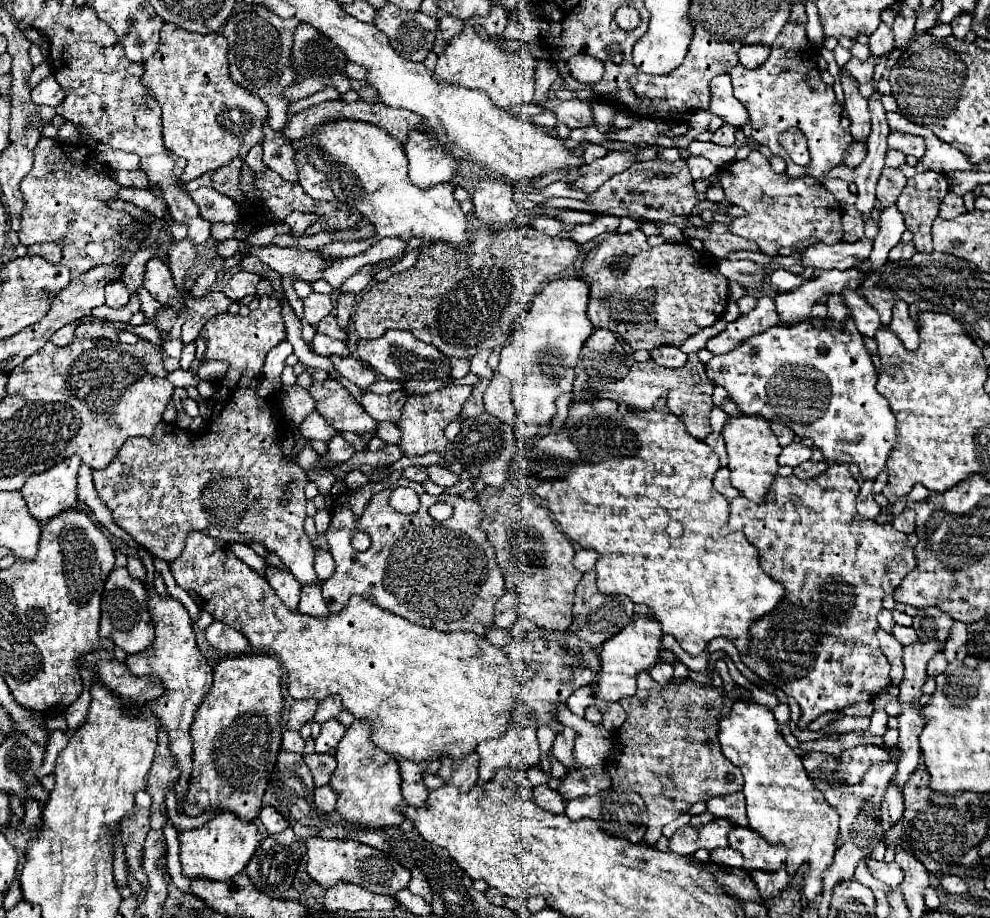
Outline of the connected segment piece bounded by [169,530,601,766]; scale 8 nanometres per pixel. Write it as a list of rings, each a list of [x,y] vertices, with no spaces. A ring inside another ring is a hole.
[[[201,530],[189,532],[181,556],[169,564],[169,570],[173,572],[177,586],[189,592],[201,610],[245,634],[251,646],[281,658],[289,680],[287,690],[295,700],[323,700],[329,694],[339,694],[345,710],[349,710],[355,718],[369,718],[373,726],[371,738],[381,750],[393,756],[403,756],[411,762],[441,760],[443,756],[449,756],[453,758],[453,766],[457,766],[477,748],[479,742],[505,734],[517,704],[523,704],[523,710],[533,714],[537,728],[553,728],[559,724],[555,704],[565,704],[577,688],[593,684],[597,672],[601,670],[601,646],[595,646],[595,666],[591,668],[589,660],[585,660],[587,644],[583,644],[571,628],[565,630],[565,636],[569,636],[569,640],[565,640],[565,648],[561,648],[555,640],[549,640],[549,636],[539,630],[511,638],[509,644],[499,648],[473,632],[445,634],[435,628],[411,624],[409,620],[391,614],[361,596],[353,596],[343,612],[331,614],[329,618],[311,618],[299,612],[289,612],[289,608],[277,600],[277,594],[269,588],[265,578],[241,562],[225,542]]]

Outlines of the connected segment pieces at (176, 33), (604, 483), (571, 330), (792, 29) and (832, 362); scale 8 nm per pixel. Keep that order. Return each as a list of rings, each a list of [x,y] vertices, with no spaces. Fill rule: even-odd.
[[[163,24],[159,52],[145,62],[143,82],[149,88],[149,92],[153,92],[153,96],[157,98],[163,110],[165,146],[177,156],[183,156],[187,160],[185,172],[181,174],[183,184],[187,184],[197,176],[203,176],[205,172],[223,168],[235,158],[245,160],[247,152],[253,146],[261,144],[263,140],[261,130],[263,130],[263,124],[267,122],[269,110],[257,96],[253,96],[251,92],[247,92],[245,88],[241,88],[231,80],[229,66],[227,66],[227,40],[219,32],[193,34],[183,28],[177,28],[175,24]]]
[[[659,398],[655,402],[655,406],[649,408],[647,412],[627,412],[627,414],[621,414],[617,410],[617,402],[613,402],[613,400],[579,400],[579,402],[571,402],[569,416],[567,416],[563,428],[559,432],[545,434],[531,448],[519,444],[519,448],[517,448],[515,456],[513,456],[511,468],[513,468],[515,474],[519,472],[519,476],[525,478],[527,486],[539,498],[543,498],[547,502],[547,506],[553,512],[555,520],[561,524],[561,530],[573,542],[577,542],[585,550],[597,550],[597,554],[599,554],[599,560],[595,564],[597,588],[603,594],[625,594],[635,604],[647,604],[651,608],[651,612],[657,616],[657,620],[661,622],[663,632],[671,634],[679,642],[679,646],[685,652],[693,654],[693,656],[703,652],[703,648],[713,638],[719,638],[719,636],[729,638],[735,644],[735,648],[741,654],[745,654],[749,650],[749,626],[755,620],[759,620],[761,616],[769,614],[785,594],[785,588],[763,572],[763,568],[759,564],[759,552],[745,538],[745,534],[743,532],[731,532],[727,528],[729,502],[711,484],[715,472],[719,470],[719,456],[705,442],[701,442],[701,440],[693,438],[691,434],[687,434],[685,424],[675,414],[671,414],[669,408],[665,406],[665,398]]]
[[[565,276],[545,284],[531,302],[519,330],[513,330],[507,344],[501,348],[497,372],[511,380],[515,414],[523,422],[535,426],[547,424],[557,412],[555,398],[573,390],[575,372],[571,364],[577,364],[579,352],[593,332],[593,324],[587,318],[587,300],[589,286],[581,276]]]
[[[793,4],[789,24],[785,24],[777,40],[773,42],[769,58],[755,70],[747,70],[741,64],[737,64],[729,68],[729,72],[725,74],[731,76],[735,98],[749,112],[753,140],[757,140],[763,146],[769,146],[769,150],[775,156],[781,156],[787,164],[785,172],[789,176],[799,178],[799,176],[809,174],[813,178],[821,178],[831,168],[843,164],[841,162],[843,154],[847,152],[853,136],[847,130],[843,130],[839,124],[841,118],[845,116],[843,106],[835,100],[833,88],[821,80],[821,70],[815,64],[819,50],[809,42],[805,24],[807,24],[805,6]],[[787,128],[799,128],[805,134],[811,156],[811,161],[807,166],[793,164],[787,152],[779,146],[777,136]]]
[[[809,318],[807,322],[795,326],[769,328],[763,334],[751,336],[731,352],[713,356],[707,362],[707,374],[709,378],[715,380],[717,386],[723,386],[729,392],[731,400],[737,404],[737,408],[743,414],[761,416],[769,422],[785,424],[797,436],[813,440],[815,446],[821,448],[825,458],[849,454],[853,462],[859,466],[861,476],[867,480],[875,480],[877,474],[883,470],[889,452],[895,446],[897,428],[895,428],[895,416],[889,410],[887,400],[875,390],[877,384],[875,366],[871,362],[871,354],[867,352],[859,336],[861,334],[857,332],[853,320],[849,318],[845,324],[833,320]]]

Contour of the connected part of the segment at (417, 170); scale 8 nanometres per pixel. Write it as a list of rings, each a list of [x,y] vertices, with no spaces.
[[[411,130],[409,140],[405,142],[403,148],[409,160],[409,180],[415,186],[427,188],[433,184],[451,182],[459,162],[453,156],[445,154],[425,134]]]

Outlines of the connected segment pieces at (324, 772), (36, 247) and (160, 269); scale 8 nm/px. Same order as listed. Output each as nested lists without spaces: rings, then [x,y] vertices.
[[[303,754],[305,764],[311,768],[311,774],[315,778],[315,786],[325,786],[329,784],[329,778],[335,770],[335,758],[329,754]]]
[[[31,244],[31,246],[27,246],[27,254],[43,256],[45,260],[49,260],[53,264],[61,262],[61,248],[57,244]]]
[[[153,256],[153,258],[147,262],[143,288],[149,290],[149,294],[151,294],[157,302],[161,302],[161,304],[167,304],[167,300],[169,300],[171,296],[181,298],[181,292],[175,288],[173,276],[171,276],[167,264],[165,264],[163,258],[159,258],[159,256]]]

